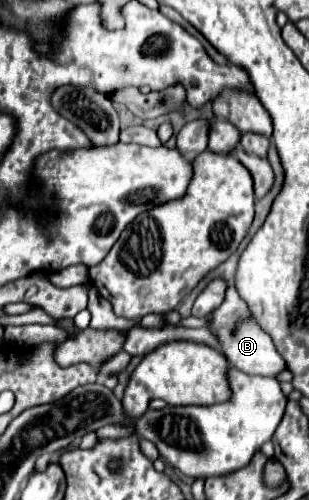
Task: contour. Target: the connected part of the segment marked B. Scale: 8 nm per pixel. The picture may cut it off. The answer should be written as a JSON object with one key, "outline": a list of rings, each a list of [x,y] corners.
{"outline":[[[229,284],[229,288],[227,288],[225,302],[213,312],[211,328],[215,328],[215,334],[219,336],[219,342],[221,342],[221,352],[227,356],[227,360],[233,364],[233,368],[237,368],[245,374],[271,376],[271,378],[275,378],[279,372],[283,372],[287,368],[283,356],[279,356],[279,352],[275,350],[271,338],[249,318],[247,306],[239,298],[233,284]]]}

